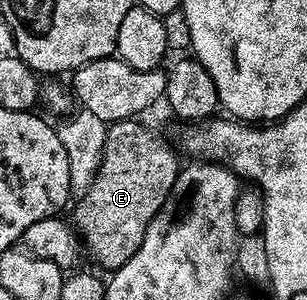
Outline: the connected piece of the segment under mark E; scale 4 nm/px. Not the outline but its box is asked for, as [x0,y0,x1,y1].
[71,119,179,271]

